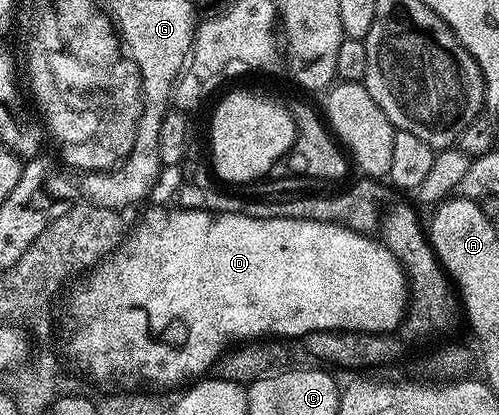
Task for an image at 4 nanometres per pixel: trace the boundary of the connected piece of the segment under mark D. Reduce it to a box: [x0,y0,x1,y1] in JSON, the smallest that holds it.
[67,209,409,391]

